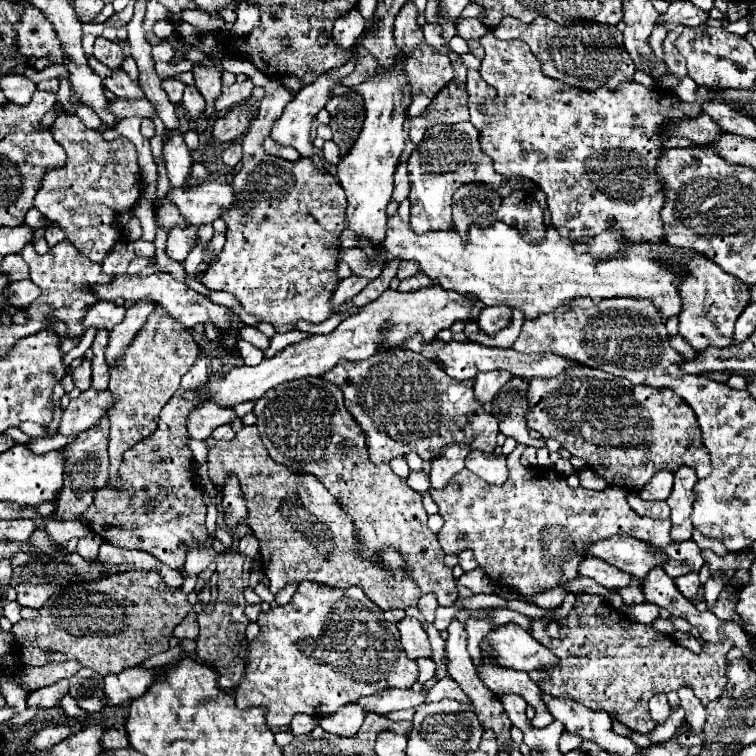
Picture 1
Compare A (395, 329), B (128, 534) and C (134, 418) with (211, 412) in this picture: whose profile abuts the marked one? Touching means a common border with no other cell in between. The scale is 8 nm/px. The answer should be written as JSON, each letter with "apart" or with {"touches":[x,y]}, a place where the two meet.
{"A":{"touches":[219,403]},"B":{"touches":[189,417]},"C":"apart"}

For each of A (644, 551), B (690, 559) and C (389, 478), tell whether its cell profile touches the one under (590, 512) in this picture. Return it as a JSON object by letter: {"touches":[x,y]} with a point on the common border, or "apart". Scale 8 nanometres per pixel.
{"A":{"touches":[620,534]},"B":{"touches":[665,545]},"C":{"touches":[440,544]}}

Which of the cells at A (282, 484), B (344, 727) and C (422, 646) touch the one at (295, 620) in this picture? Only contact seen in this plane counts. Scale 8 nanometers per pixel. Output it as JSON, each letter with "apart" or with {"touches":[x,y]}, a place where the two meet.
{"A":{"touches":[345,588]},"B":{"touches":[342,706]},"C":{"touches":[402,646]}}

